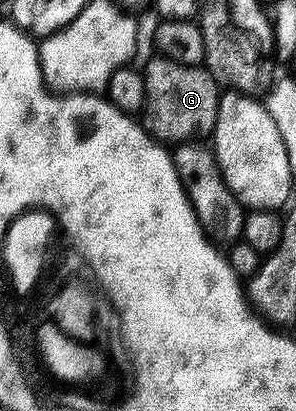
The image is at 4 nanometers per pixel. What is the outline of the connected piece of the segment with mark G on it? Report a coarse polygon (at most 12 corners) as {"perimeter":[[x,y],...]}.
{"perimeter":[[155,55],[141,124],[156,141],[212,136],[221,85]]}

